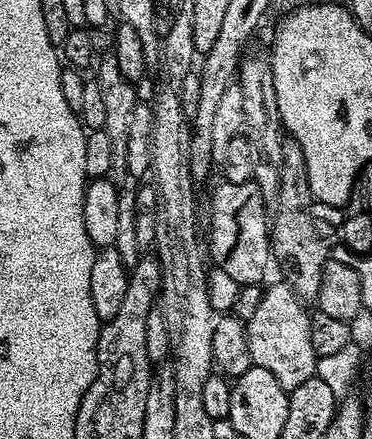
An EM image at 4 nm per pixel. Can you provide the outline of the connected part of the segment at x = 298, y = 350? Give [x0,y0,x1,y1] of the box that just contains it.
[245,280,318,391]

